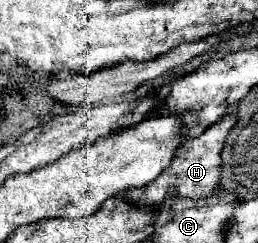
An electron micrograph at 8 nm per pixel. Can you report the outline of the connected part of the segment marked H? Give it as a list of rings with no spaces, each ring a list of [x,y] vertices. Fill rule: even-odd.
[[[228,114],[222,120],[214,122],[210,128],[206,128],[198,138],[186,140],[178,148],[172,164],[156,180],[152,180],[148,186],[142,186],[138,190],[128,190],[126,198],[136,206],[140,204],[140,206],[154,208],[154,206],[164,204],[164,200],[168,200],[168,198],[178,198],[180,196],[180,198],[198,200],[198,198],[210,196],[214,192],[216,184],[218,184],[218,178],[220,178],[220,168],[218,168],[220,166],[220,150],[222,150],[226,134],[234,126],[234,122],[236,122],[236,114]],[[164,192],[168,196],[164,196]]]

